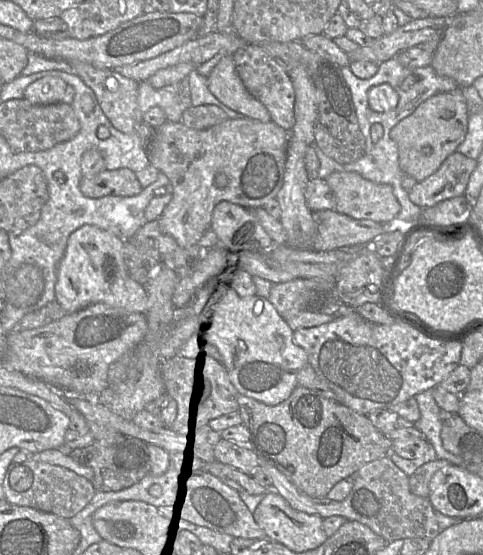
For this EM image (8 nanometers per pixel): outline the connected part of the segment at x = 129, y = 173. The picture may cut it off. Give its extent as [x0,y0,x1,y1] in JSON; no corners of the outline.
[80,168,142,199]

